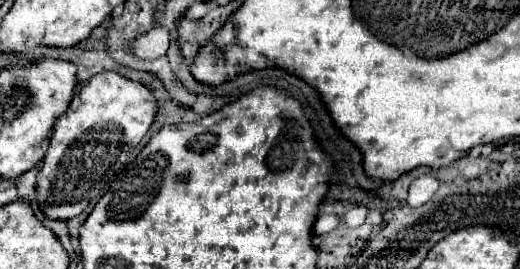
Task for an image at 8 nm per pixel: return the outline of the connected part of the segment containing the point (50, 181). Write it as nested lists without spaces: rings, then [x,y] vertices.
[[[116,72],[94,74],[80,88],[80,92],[74,92],[68,110],[58,118],[54,126],[50,146],[42,158],[42,166],[36,178],[36,186],[38,186],[36,202],[42,214],[48,220],[70,220],[90,204],[96,204],[104,196],[108,186],[114,182],[114,178],[124,170],[132,150],[144,138],[154,118],[156,118],[156,100],[142,84],[132,82]]]

